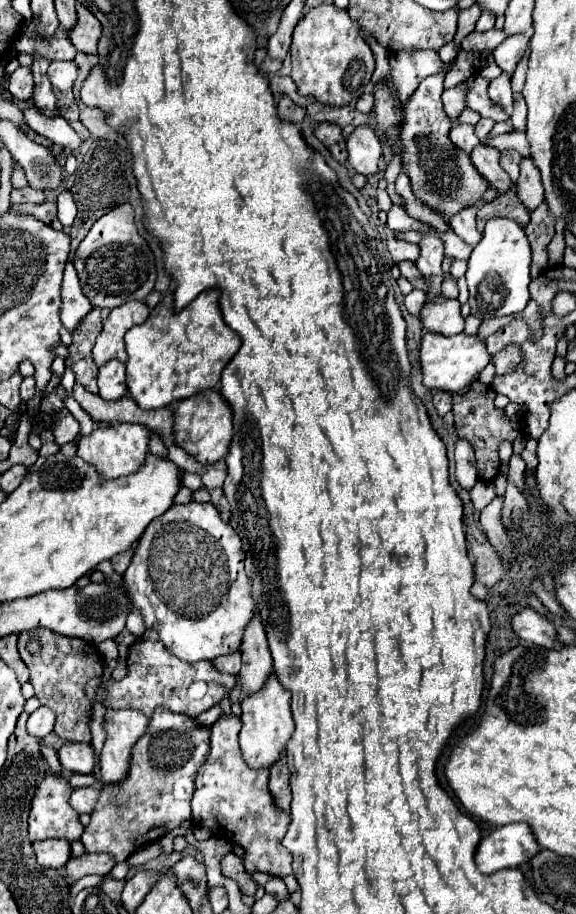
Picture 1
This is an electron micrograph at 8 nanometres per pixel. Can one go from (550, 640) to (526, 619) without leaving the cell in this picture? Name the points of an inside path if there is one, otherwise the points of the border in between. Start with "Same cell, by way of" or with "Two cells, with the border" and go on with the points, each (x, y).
Same cell, by way of (534, 632)

